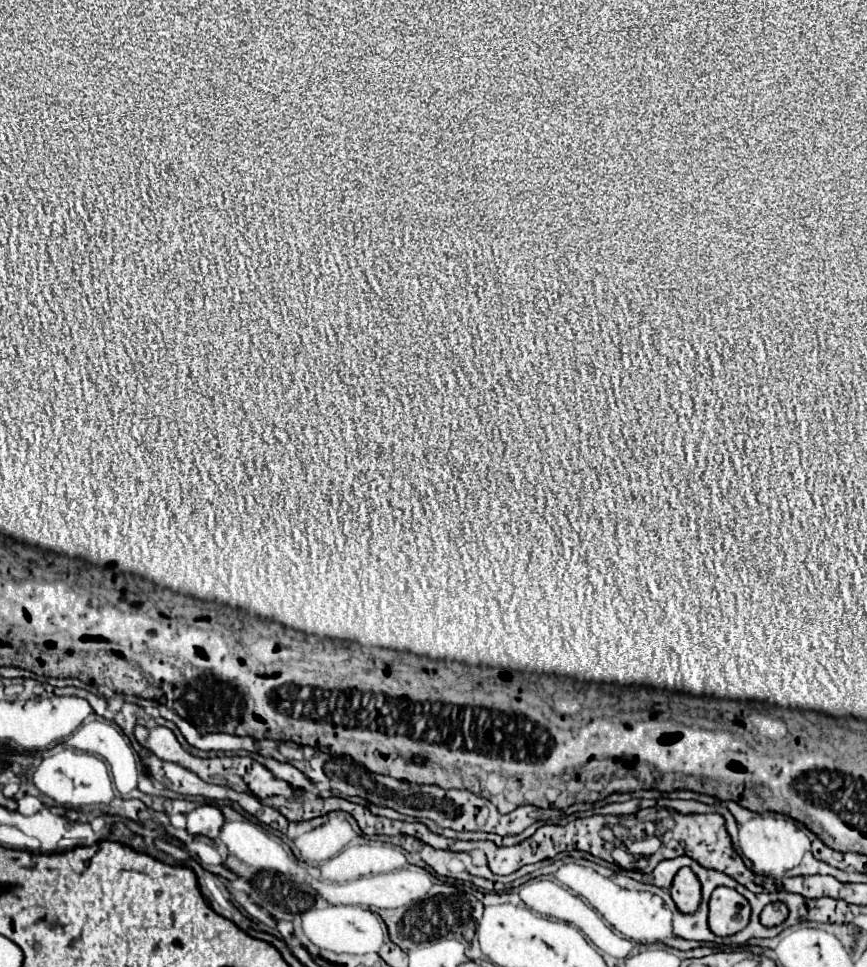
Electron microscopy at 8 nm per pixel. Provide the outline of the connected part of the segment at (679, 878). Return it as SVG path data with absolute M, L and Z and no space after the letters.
M682 867L670 887L670 895L678 907L678 911L682 913L694 913L700 905L700 883L696 879L696 875L688 869Z

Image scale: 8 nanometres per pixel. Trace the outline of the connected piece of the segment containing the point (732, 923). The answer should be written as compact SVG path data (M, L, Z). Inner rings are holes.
M716 887L710 897L710 931L718 937L728 937L742 931L750 919L748 901L730 887Z

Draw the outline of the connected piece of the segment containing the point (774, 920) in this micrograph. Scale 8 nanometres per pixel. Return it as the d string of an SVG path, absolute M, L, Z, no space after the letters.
M770 903L760 913L760 923L764 927L776 927L788 917L788 907L784 903Z

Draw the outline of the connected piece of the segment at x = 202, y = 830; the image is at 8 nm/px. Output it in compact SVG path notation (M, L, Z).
M214 805L196 807L186 815L186 831L194 837L204 835L208 839L216 839L222 825L224 825L224 817L220 809Z

